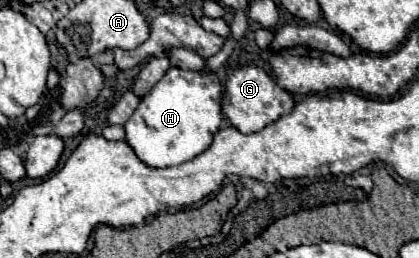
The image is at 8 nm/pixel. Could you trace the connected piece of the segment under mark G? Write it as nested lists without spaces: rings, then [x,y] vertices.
[[[255,65],[241,67],[241,69],[233,71],[225,81],[223,113],[231,121],[231,125],[237,127],[241,133],[257,133],[257,131],[261,131],[263,127],[271,125],[279,117],[291,113],[293,105],[295,105],[293,95],[289,95],[285,89],[277,87],[271,81],[271,77],[263,69],[259,69]]]

